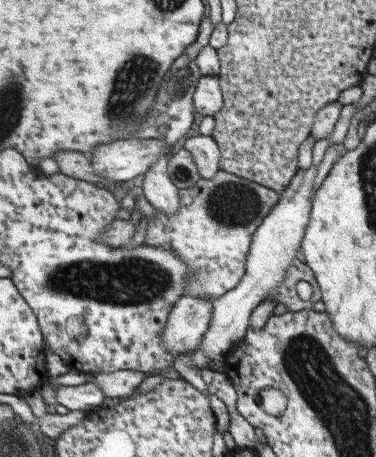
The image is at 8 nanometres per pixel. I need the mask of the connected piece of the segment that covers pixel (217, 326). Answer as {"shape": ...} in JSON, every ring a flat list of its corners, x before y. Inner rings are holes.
{"shape":[[318,167,300,169,300,173,287,185,287,190,280,197,280,203,271,209,259,229,254,233,252,248,247,256,246,276,236,288,214,299,213,316,210,325,203,335,200,345,191,352,197,370,212,370,212,364,224,366,224,359,231,349,242,340,250,329,252,311,265,300,279,285,287,279,288,268,298,259,302,249,303,237,312,209,312,192,314,178]]}

